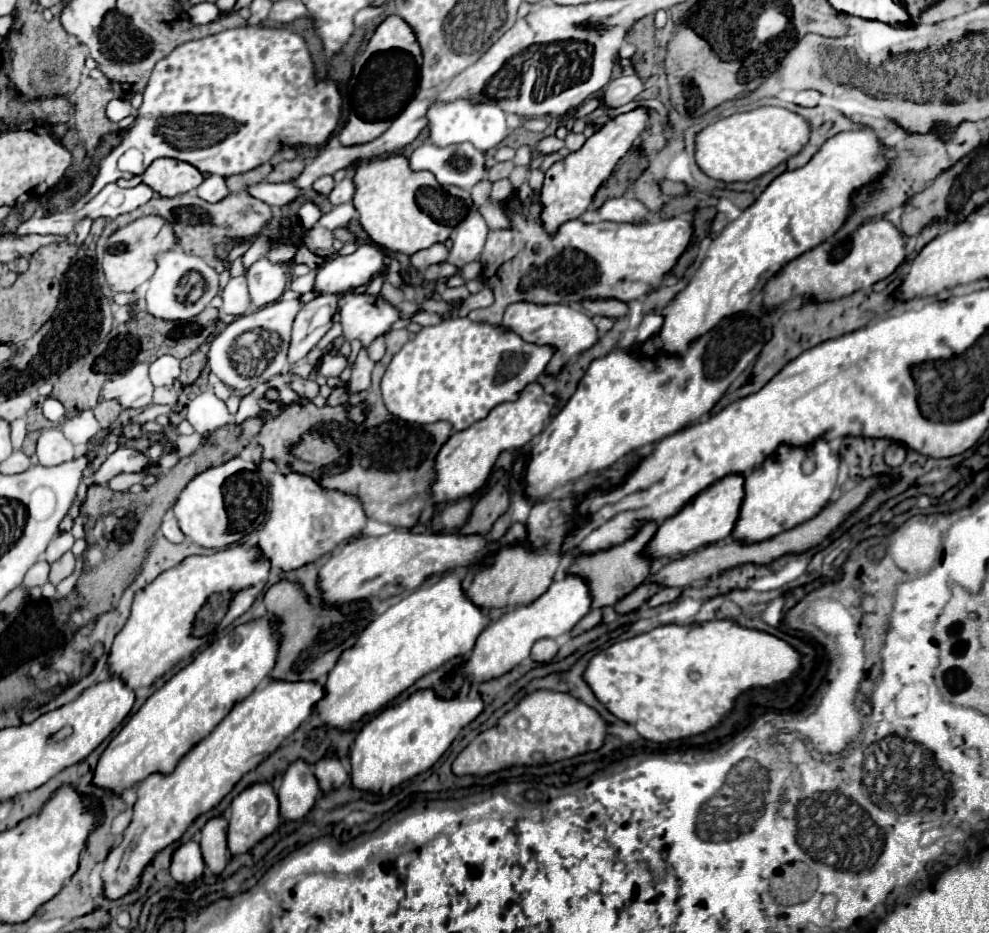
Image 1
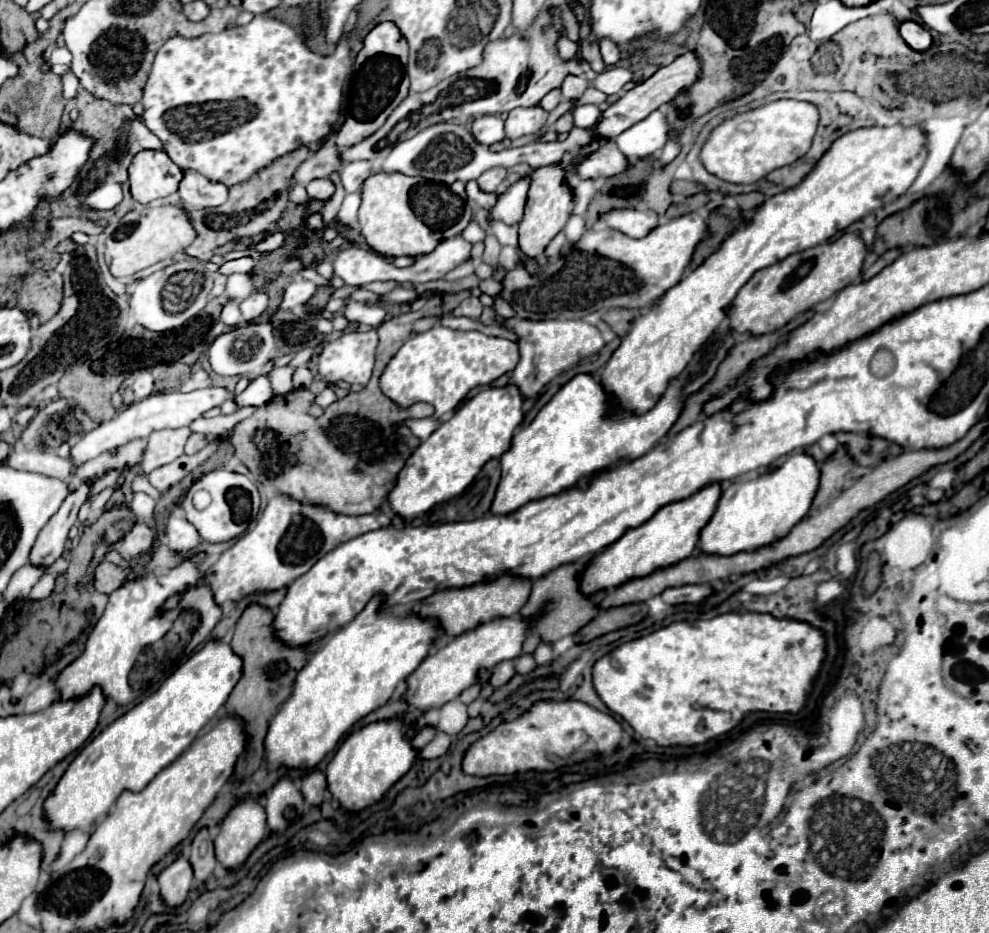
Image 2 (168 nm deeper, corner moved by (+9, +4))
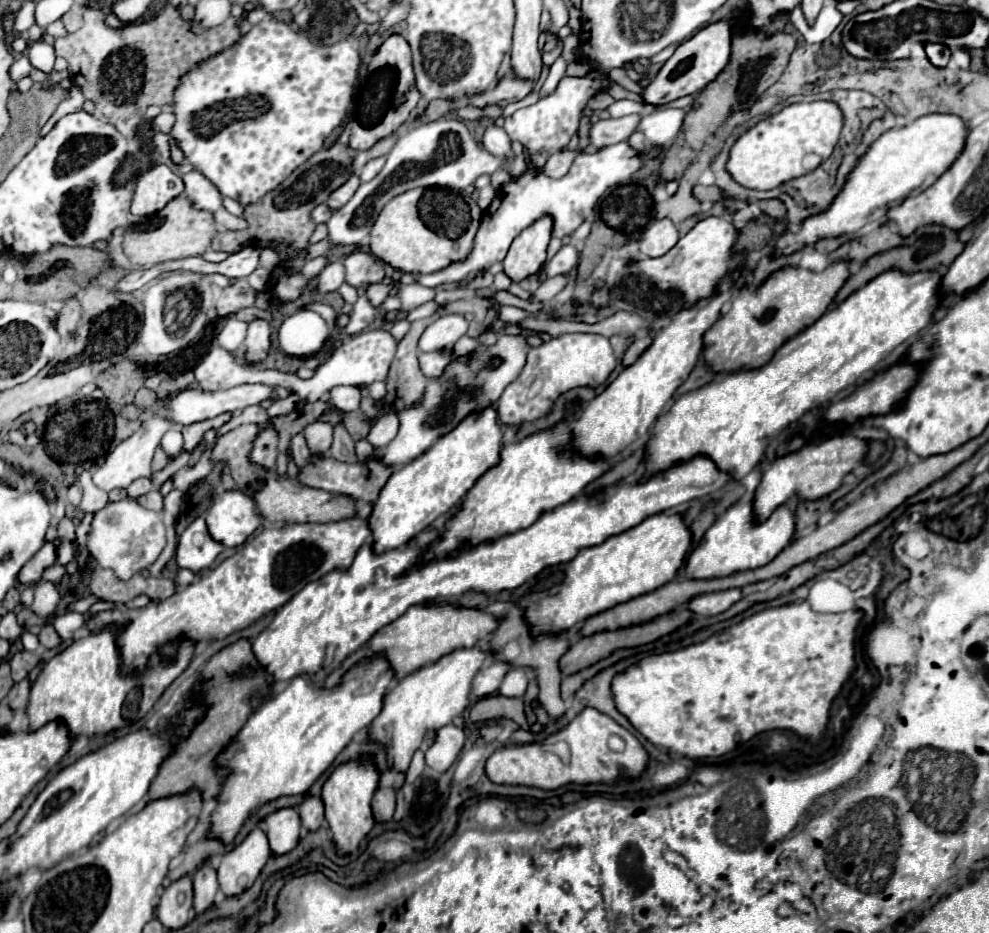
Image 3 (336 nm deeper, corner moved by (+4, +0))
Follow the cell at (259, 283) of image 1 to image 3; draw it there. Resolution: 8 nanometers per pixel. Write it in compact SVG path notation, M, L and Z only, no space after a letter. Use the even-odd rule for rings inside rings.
M261 319L249 323L249 331L247 331L247 339L245 339L245 363L257 365L257 363L265 361L269 347L271 347L269 323L261 321Z

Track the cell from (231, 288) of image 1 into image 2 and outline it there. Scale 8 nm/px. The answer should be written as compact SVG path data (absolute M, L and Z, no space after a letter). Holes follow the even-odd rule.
M230 299L230 301L224 305L220 319L222 319L228 327L238 327L238 325L242 325L242 317L240 317L240 309L238 309L238 301L236 301L236 299Z

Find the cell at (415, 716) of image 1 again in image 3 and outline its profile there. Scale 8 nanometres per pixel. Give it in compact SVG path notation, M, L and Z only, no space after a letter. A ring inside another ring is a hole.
M349 761L339 765L325 781L321 801L325 805L325 819L333 833L333 843L339 855L353 853L363 837L373 829L375 819L371 813L371 797L379 787L379 771L371 761Z

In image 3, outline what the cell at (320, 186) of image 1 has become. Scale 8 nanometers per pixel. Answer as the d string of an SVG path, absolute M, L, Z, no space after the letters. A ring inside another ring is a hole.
M353 175L345 185L341 185L331 197L329 197L329 201L327 201L327 205L333 209L333 211L337 211L337 209L341 209L351 197L353 197L353 193L357 191L357 187L359 187L359 179Z

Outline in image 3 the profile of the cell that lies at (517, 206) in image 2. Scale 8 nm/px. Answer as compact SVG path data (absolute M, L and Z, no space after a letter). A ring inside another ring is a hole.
M627 141L607 145L595 153L579 153L569 169L569 173L561 179L551 179L539 169L529 169L523 175L511 179L507 185L503 185L491 205L487 207L481 227L475 237L475 247L471 255L461 263L451 263L449 267L429 273L429 275L417 275L417 281L425 287L439 287L445 283L457 283L471 275L477 275L481 271L487 271L493 263L503 261L511 241L529 225L533 225L537 219L549 215L553 217L553 235L563 237L573 233L583 221L591 217L591 211L597 207L599 197L613 185L625 185L631 181L631 175L639 171L643 165L641 153L631 149Z

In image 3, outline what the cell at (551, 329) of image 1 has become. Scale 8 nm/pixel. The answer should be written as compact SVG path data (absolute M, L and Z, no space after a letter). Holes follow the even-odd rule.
M593 333L559 335L539 347L531 347L521 375L503 391L497 401L497 417L501 425L523 425L545 417L561 393L575 387L599 387L615 369L615 355L611 353L609 339Z

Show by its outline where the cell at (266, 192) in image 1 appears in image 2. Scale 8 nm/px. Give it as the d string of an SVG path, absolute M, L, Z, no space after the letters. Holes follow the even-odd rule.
M292 183L292 189L288 189L288 199L292 203L306 203L308 201L308 195L306 195L306 191L304 191L302 185Z

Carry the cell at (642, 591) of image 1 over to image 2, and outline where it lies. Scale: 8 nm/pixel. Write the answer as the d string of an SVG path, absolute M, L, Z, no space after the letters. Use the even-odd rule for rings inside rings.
M628 603L628 605L620 605L620 607L602 609L588 625L584 625L584 629L580 629L576 633L576 641L590 641L604 633L634 625L640 619L644 619L646 611L648 611L646 603Z

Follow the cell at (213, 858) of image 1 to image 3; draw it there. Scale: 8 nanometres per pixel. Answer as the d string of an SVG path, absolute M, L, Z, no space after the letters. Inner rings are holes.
M205 863L201 871L203 871L201 877L193 877L193 909L197 915L205 913L211 907L213 897L219 889L217 873L209 867L209 863Z

